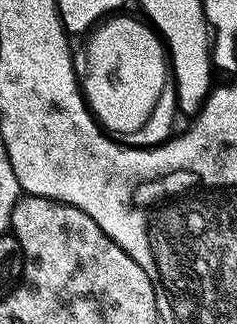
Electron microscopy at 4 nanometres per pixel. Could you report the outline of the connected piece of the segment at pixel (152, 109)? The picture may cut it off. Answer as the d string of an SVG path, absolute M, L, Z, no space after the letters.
M132 16L108 18L91 33L88 53L84 56L84 96L101 126L118 139L128 144L160 144L171 134L172 115L178 112L176 82L170 73L170 60L163 41L151 24L140 20Z

